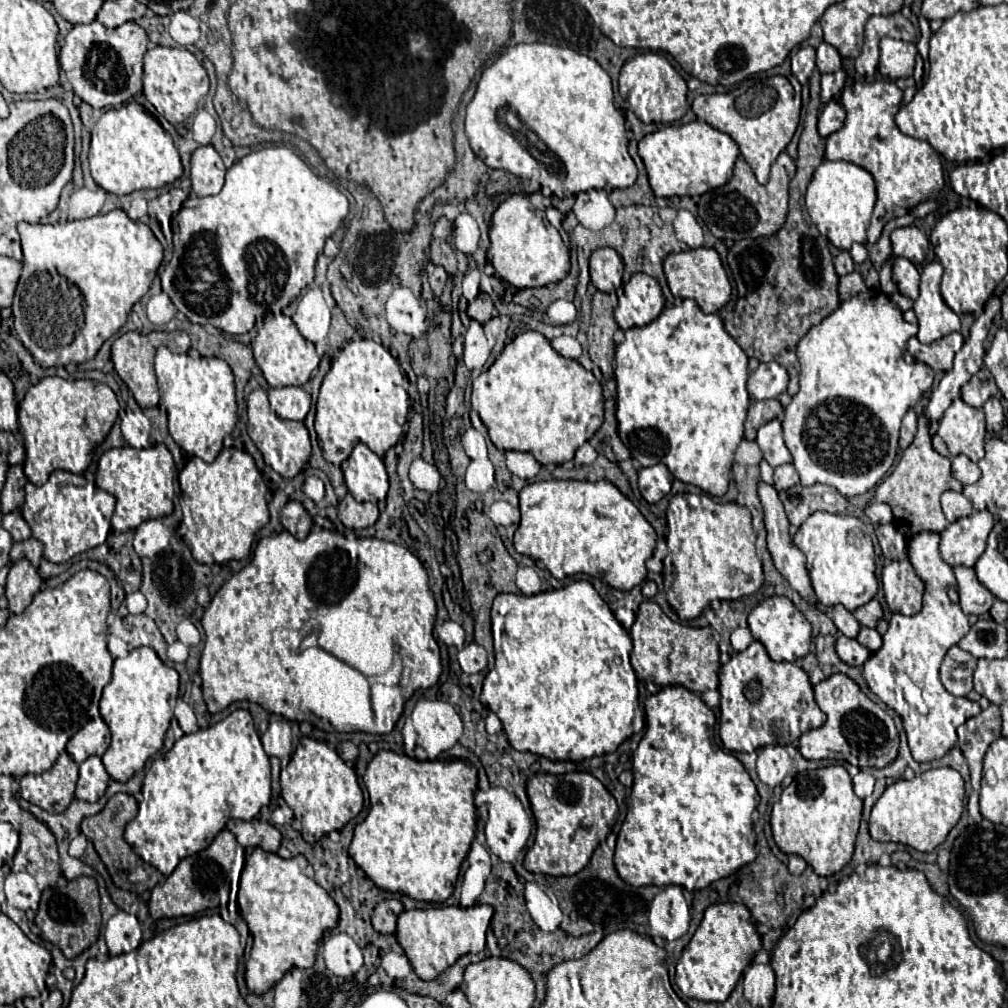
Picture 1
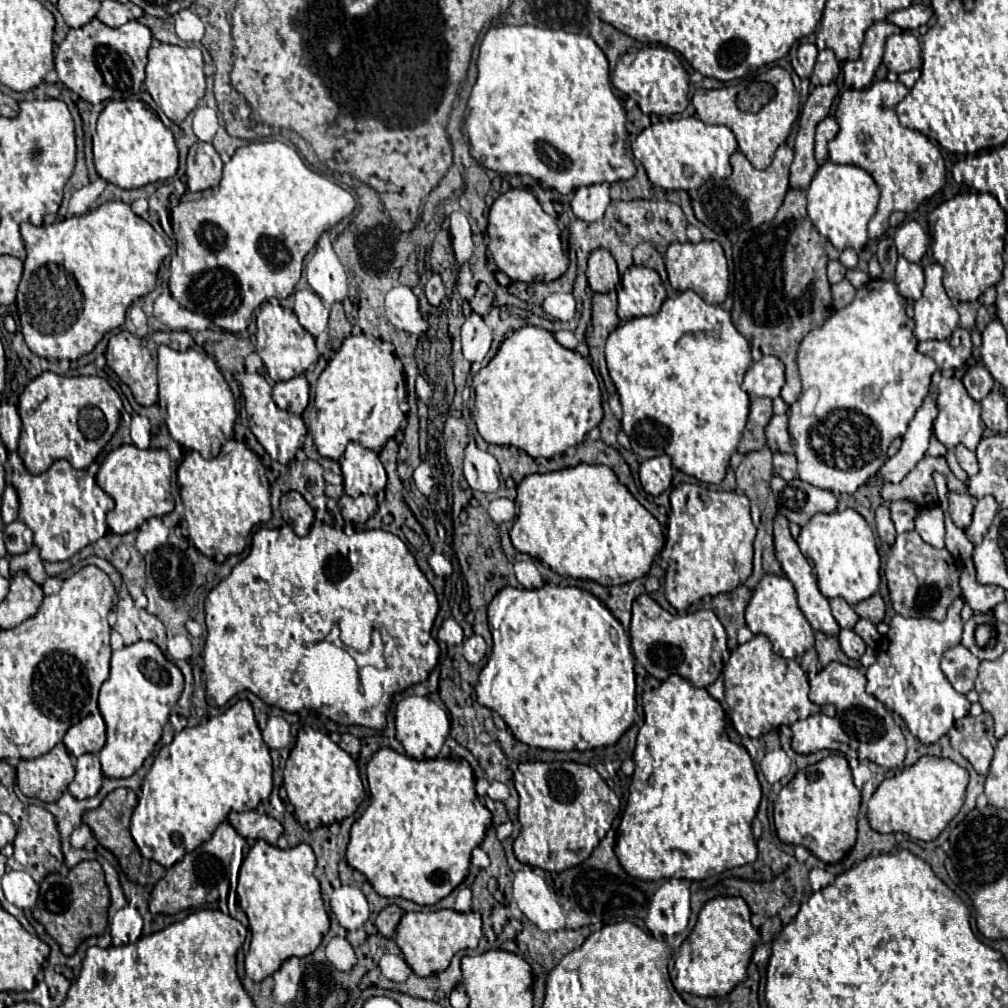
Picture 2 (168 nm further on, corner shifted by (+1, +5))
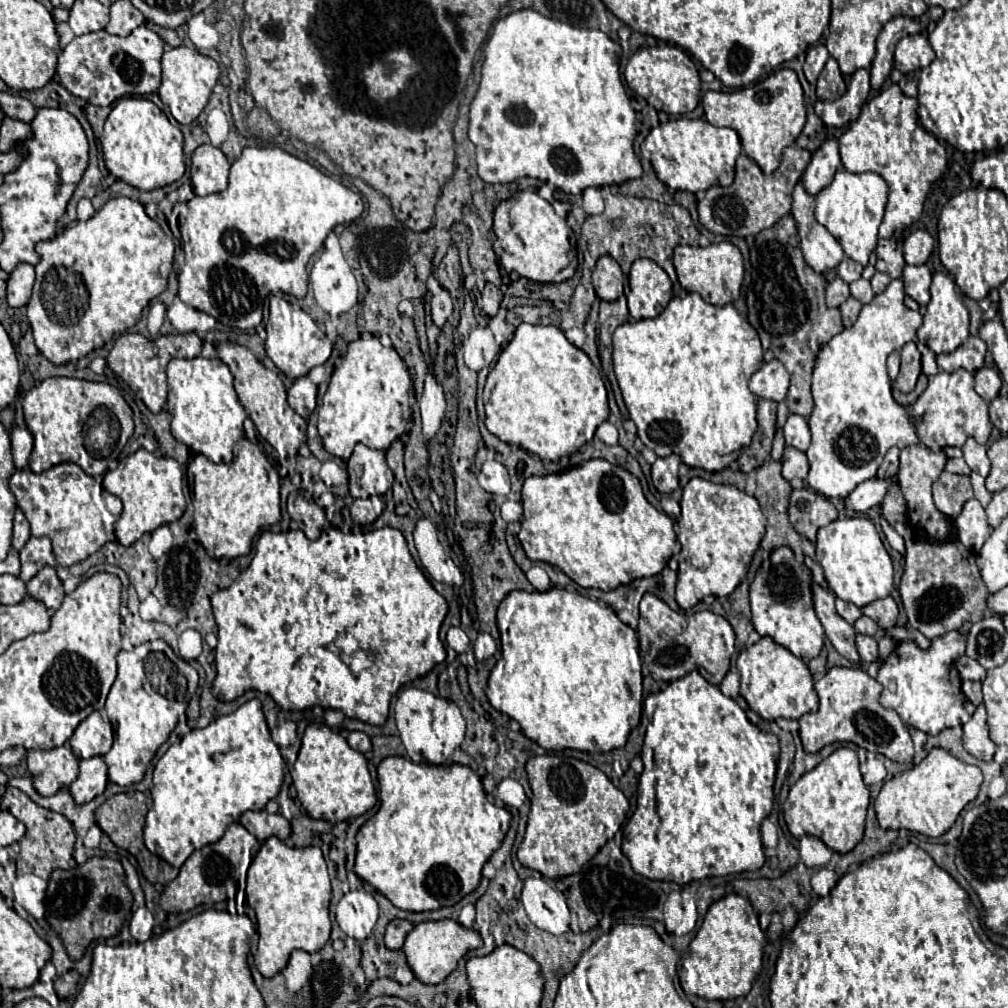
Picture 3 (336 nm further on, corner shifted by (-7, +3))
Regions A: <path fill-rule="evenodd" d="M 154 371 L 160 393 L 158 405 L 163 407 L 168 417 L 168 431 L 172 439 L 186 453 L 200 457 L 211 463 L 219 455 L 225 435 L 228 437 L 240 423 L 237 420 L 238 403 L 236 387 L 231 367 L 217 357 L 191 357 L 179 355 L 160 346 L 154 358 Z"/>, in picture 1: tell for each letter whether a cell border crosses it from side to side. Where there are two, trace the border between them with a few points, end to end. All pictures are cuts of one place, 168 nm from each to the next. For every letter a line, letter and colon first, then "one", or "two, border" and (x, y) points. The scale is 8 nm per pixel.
A: one

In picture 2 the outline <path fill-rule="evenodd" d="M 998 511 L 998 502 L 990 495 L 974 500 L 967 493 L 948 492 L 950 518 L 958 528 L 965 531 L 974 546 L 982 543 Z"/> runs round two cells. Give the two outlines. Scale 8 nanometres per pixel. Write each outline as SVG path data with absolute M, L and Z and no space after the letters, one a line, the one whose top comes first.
M948 492L948 512L953 523L965 531L970 525L975 503L969 494L958 494L958 492Z
M990 495L974 500L974 503L975 508L973 508L970 525L965 528L965 533L968 540L974 546L978 546L978 544L982 543L987 530L990 529L994 517L999 511L999 505L994 497Z

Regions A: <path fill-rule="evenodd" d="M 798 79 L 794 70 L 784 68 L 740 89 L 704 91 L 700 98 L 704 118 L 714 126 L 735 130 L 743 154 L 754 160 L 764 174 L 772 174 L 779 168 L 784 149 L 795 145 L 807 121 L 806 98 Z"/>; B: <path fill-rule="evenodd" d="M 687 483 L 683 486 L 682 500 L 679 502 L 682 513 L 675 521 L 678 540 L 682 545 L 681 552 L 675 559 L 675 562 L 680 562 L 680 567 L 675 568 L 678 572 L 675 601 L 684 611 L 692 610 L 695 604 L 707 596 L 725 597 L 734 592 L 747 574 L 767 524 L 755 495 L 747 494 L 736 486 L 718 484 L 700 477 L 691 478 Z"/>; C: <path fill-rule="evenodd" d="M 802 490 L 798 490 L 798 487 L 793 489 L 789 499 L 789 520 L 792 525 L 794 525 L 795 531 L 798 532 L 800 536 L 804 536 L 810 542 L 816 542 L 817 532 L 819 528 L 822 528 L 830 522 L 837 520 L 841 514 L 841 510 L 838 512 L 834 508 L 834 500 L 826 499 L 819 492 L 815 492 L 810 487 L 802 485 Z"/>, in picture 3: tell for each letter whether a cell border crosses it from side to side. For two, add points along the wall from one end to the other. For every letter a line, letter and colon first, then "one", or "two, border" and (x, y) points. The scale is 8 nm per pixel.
A: one
B: one
C: one

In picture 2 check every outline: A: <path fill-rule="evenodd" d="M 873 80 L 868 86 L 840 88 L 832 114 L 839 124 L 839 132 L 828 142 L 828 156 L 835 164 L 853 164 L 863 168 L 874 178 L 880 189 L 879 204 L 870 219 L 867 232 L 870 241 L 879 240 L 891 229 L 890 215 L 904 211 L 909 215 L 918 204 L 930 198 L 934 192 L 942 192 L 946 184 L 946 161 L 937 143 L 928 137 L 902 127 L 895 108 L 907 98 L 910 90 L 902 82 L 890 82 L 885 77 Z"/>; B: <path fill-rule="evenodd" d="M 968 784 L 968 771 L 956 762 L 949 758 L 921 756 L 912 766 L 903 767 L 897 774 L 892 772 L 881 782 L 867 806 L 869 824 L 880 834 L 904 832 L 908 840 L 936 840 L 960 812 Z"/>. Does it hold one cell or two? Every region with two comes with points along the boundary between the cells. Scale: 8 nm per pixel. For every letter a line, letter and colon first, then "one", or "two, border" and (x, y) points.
A: one
B: one

